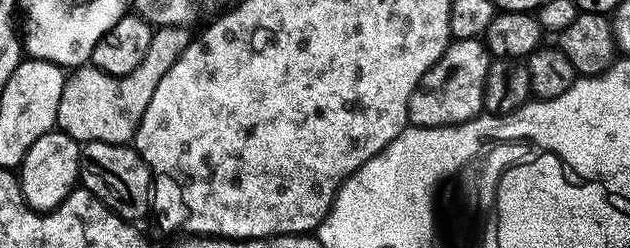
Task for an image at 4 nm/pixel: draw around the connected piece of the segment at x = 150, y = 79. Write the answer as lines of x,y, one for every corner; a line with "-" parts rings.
163,26
153,29
150,48
142,56
142,64
126,76
114,76
102,72
94,65
77,66
64,79
62,100
58,100
58,116
55,129
62,131
81,144
86,142
109,142
128,144
135,139
136,129
154,97
162,76
174,68
178,56
187,48
189,31
182,26

